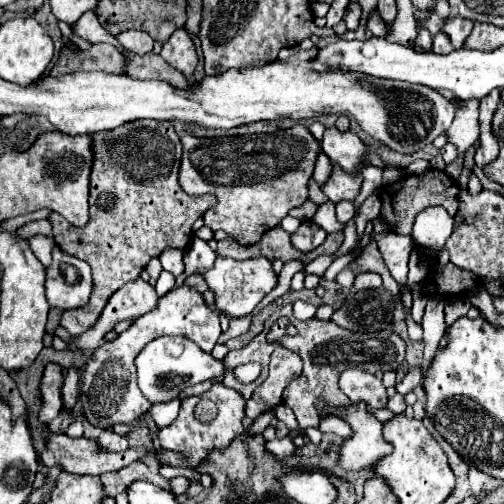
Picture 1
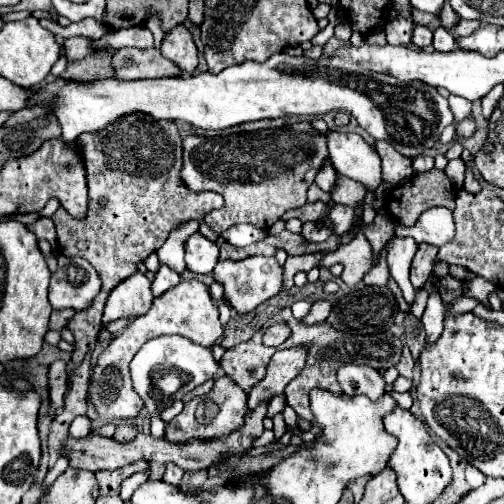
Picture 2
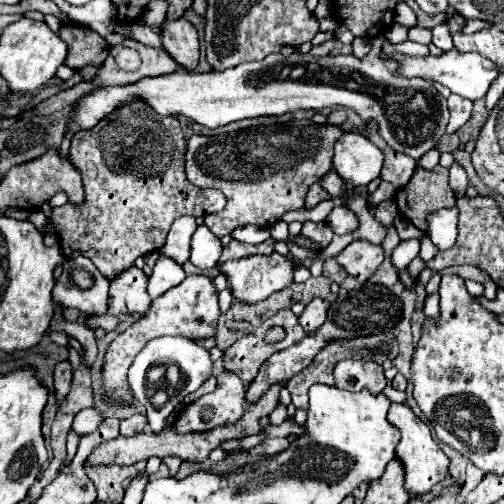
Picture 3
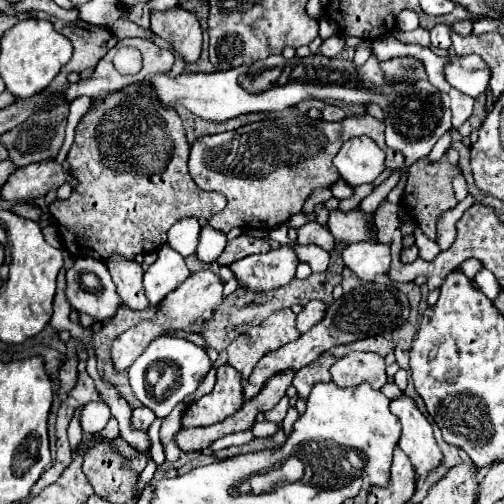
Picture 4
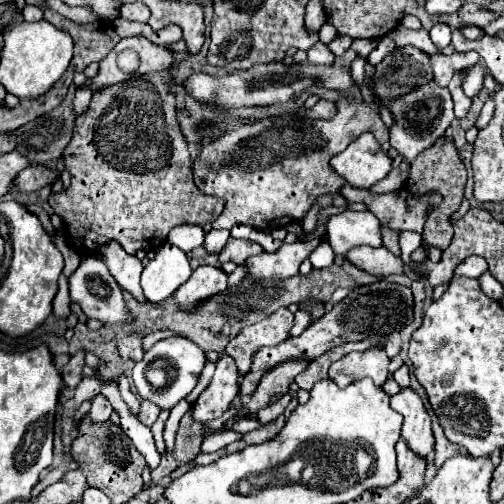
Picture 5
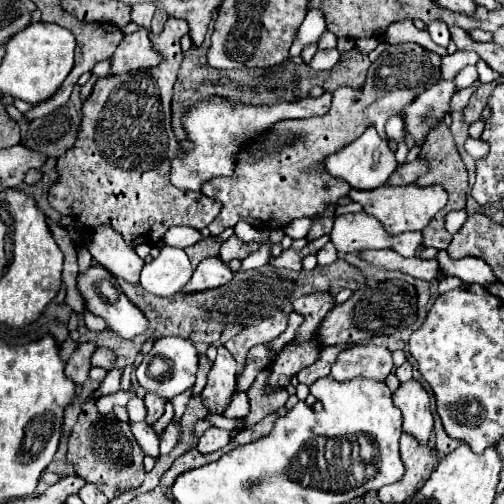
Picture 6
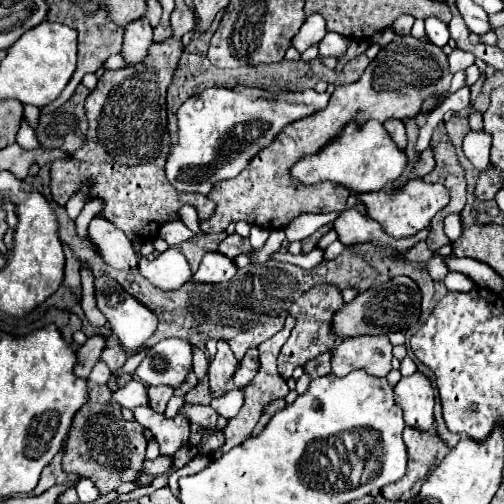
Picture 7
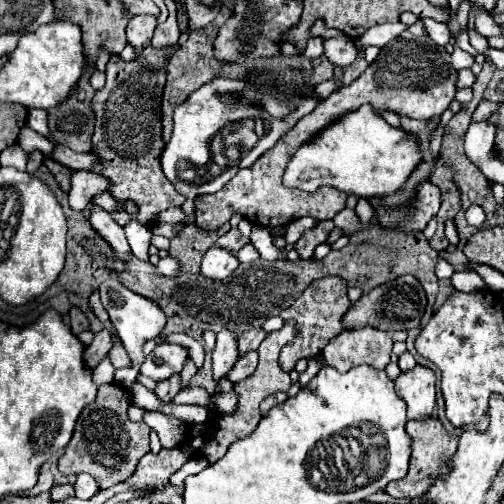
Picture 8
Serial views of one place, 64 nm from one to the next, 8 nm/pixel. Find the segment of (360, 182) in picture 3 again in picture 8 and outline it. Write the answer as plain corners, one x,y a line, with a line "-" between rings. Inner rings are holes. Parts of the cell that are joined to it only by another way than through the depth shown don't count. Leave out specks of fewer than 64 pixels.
362,106
324,128
310,144
304,144
286,166
284,184
306,192
316,192
320,186
332,186
360,198
382,198
396,192
418,162
420,152
416,142
412,142
404,130
388,126
382,116
374,114
372,106

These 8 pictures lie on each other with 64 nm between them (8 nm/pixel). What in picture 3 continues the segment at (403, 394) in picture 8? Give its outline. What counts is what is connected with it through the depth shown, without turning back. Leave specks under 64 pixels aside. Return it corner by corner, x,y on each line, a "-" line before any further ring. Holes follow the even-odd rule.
392,404
388,410
388,422
394,424
400,434
402,440
396,446
396,458
404,464
404,488
408,488
410,498
418,498
422,494
428,494
438,482
444,480
446,472
448,472
448,456
440,450
438,442
432,440
430,428
426,422
422,422
406,404

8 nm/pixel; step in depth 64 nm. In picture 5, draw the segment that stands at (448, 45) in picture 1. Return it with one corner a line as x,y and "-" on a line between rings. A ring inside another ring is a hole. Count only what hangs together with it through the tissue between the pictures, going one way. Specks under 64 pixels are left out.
434,24
430,30
432,42
436,48
446,48
450,44
450,26
446,24

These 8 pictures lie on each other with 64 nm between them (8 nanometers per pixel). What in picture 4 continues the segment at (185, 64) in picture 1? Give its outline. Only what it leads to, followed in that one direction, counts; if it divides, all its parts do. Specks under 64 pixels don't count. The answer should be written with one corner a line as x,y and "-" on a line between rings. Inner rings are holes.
184,8
154,12
150,18
150,29
160,38
168,40
186,63
194,63
200,58
203,32
192,12

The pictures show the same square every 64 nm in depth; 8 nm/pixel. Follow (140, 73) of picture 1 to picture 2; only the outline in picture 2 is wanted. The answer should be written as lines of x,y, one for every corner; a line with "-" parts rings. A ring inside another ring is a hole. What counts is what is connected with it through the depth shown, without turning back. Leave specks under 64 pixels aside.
120,48
112,64
116,68
116,78
120,80
180,76
180,68
170,60
166,60
156,48
150,48
150,50

